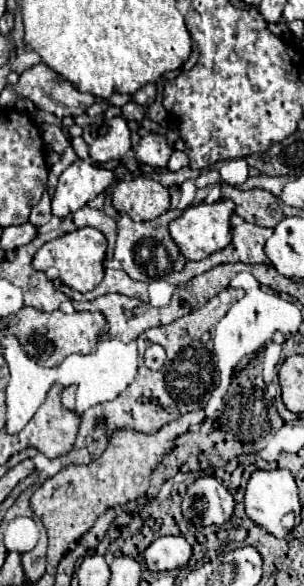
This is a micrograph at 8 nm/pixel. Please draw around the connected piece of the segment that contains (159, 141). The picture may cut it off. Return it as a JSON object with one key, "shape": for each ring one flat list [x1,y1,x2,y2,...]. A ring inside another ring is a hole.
{"shape":[[155,133,141,137,141,141,137,143,137,147,133,151,135,151,135,161,139,165,149,165,155,169,167,167,167,161,171,157,171,145,169,145,167,137,155,135]]}

